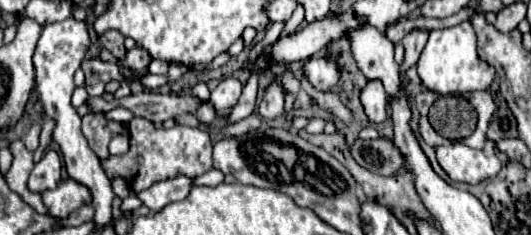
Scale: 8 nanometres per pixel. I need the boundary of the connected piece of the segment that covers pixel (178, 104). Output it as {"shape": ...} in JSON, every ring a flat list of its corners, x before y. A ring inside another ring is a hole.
{"shape":[[133,92,127,98,105,102,103,98,87,98,85,104,91,112,109,112,113,108,129,108,135,116,143,116,151,122,165,122,169,118,179,118,179,114,189,112,195,114,201,104,195,96,175,96,175,94,159,94,159,92]]}

